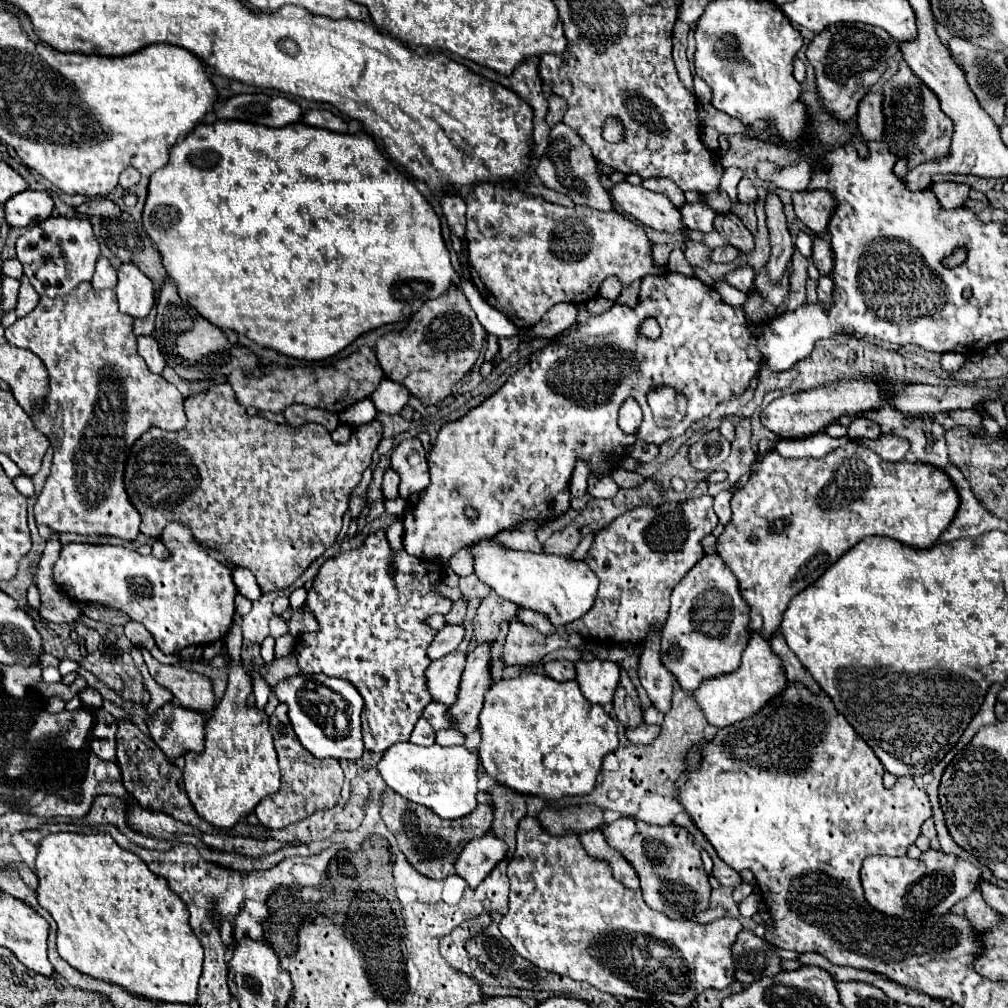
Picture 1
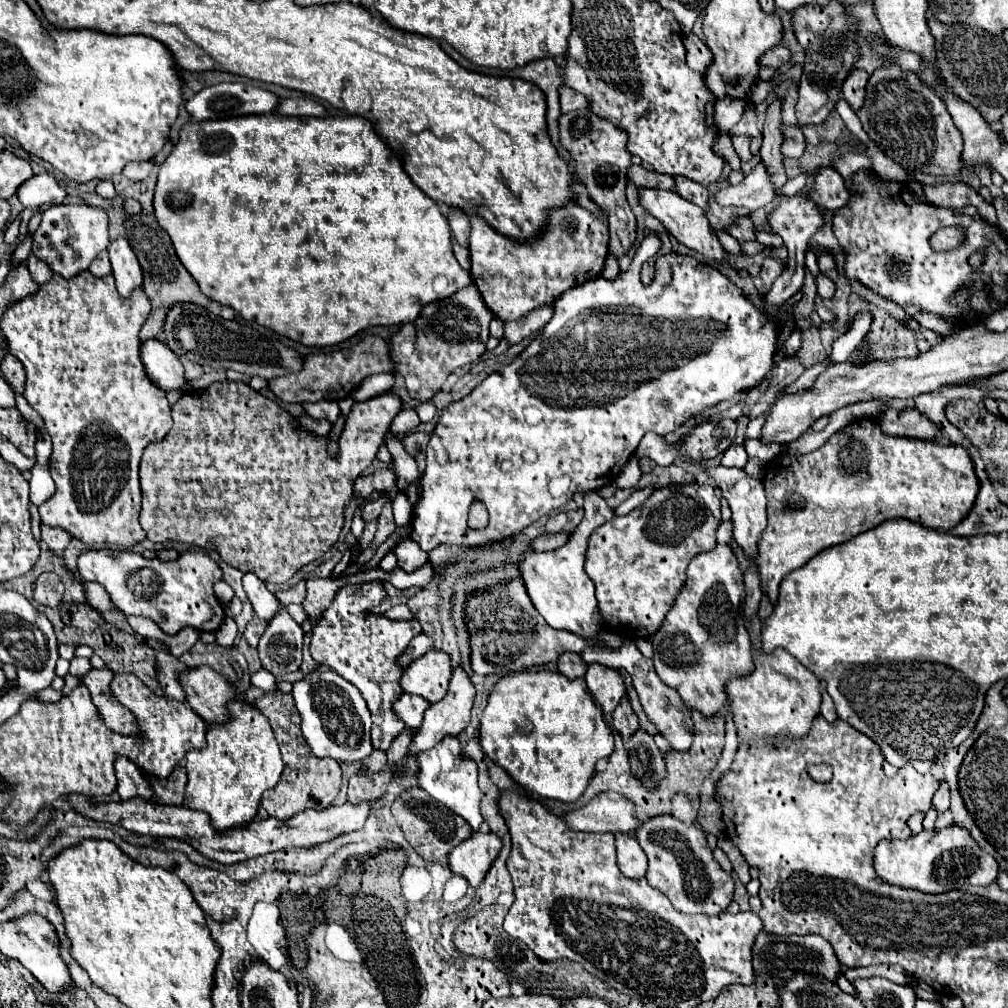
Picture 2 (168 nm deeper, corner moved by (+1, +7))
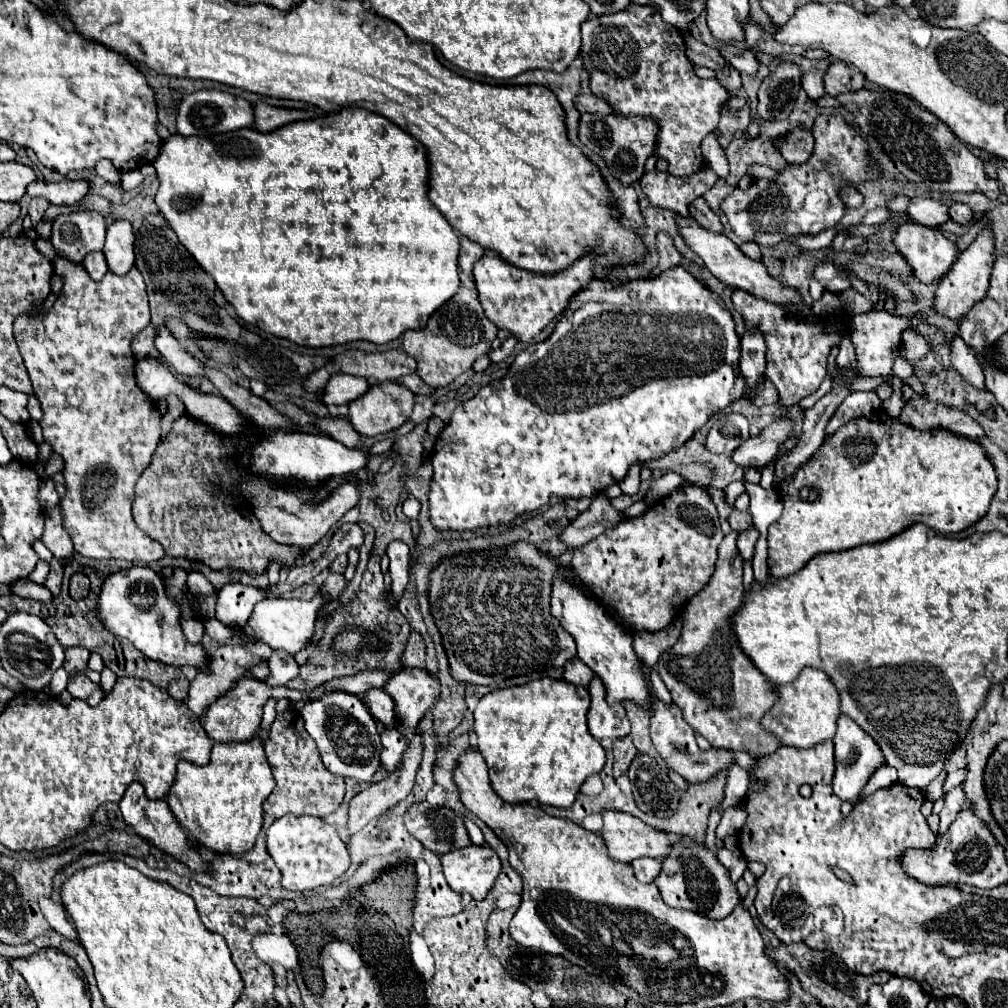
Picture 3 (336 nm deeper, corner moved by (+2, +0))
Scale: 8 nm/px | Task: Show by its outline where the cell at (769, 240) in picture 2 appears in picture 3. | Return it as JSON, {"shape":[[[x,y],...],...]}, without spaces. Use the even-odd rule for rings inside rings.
{"shape":[[[829,228],[827,232],[821,232],[817,236],[793,236],[791,244],[799,246],[803,250],[823,250],[823,248],[831,246],[835,234],[837,234],[837,230],[835,228]]]}

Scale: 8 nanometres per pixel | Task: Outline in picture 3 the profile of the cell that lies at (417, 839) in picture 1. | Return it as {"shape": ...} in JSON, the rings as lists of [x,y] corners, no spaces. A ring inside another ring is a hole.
{"shape":[[[415,802],[403,816],[405,828],[427,850],[443,856],[455,848],[469,846],[469,834],[463,824],[463,814],[447,808],[431,806],[429,802]]]}

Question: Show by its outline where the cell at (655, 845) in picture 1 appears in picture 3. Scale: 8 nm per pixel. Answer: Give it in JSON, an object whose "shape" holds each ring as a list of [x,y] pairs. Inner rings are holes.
{"shape":[[[681,836],[677,842],[673,842],[673,848],[669,848],[669,856],[665,856],[665,860],[661,862],[661,874],[657,876],[655,884],[665,904],[681,910],[693,910],[713,920],[729,916],[733,908],[741,902],[727,868],[717,860],[715,852],[699,846],[687,836]]]}

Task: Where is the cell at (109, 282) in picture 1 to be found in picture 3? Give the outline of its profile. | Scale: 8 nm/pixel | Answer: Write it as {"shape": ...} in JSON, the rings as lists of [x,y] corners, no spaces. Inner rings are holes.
{"shape":[[[91,252],[85,260],[83,260],[83,266],[85,270],[89,272],[89,276],[93,280],[101,280],[107,272],[107,262],[105,262],[105,256],[103,252]]]}

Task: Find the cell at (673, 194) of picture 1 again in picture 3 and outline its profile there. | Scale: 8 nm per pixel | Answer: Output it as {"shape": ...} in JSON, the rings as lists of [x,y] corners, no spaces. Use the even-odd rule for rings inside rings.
{"shape":[[[697,198],[697,204],[689,206],[691,210],[691,216],[707,230],[711,232],[721,232],[721,222],[719,222],[719,216],[709,208],[709,204],[705,202],[705,198]]]}

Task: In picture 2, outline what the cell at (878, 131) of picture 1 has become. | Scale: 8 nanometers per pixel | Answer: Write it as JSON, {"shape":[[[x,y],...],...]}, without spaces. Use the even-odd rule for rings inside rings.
{"shape":[[[852,69],[842,85],[842,97],[852,105],[854,111],[862,107],[866,83],[868,83],[868,73],[864,69]]]}

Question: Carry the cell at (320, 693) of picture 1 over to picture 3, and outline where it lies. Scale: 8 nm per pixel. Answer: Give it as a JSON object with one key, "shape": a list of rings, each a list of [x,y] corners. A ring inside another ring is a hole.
{"shape":[[[327,692],[321,700],[307,700],[301,708],[307,734],[315,740],[325,768],[337,776],[369,782],[379,768],[379,732],[375,720],[359,696],[347,692]]]}

